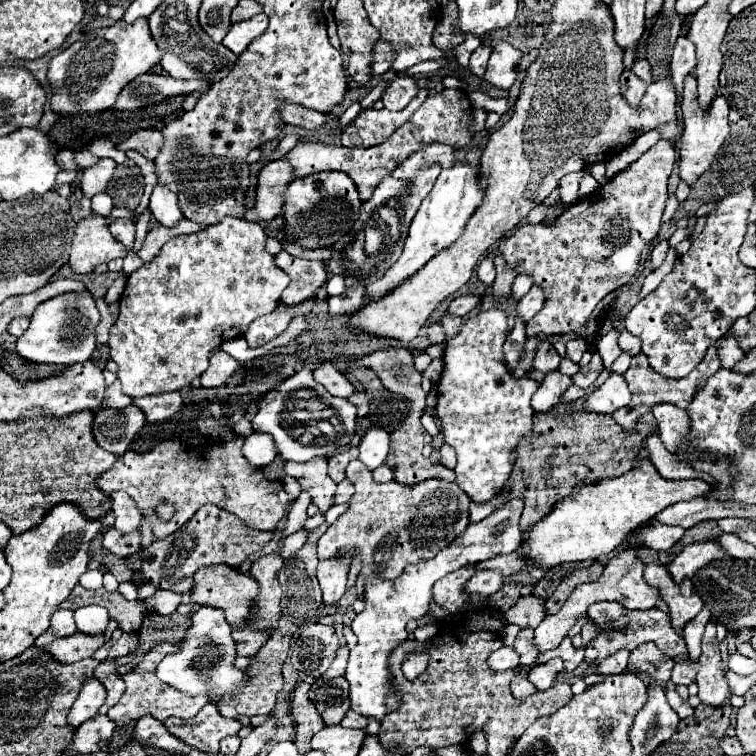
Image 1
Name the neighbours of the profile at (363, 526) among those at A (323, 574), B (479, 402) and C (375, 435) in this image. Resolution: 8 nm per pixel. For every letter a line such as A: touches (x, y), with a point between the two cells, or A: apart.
A: touches (335, 558)
B: touches (463, 491)
C: touches (364, 465)

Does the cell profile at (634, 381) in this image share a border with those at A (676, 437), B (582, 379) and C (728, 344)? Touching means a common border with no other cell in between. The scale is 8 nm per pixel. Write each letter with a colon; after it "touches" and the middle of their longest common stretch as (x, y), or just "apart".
A: touches (668, 403)
B: apart
C: touches (717, 355)

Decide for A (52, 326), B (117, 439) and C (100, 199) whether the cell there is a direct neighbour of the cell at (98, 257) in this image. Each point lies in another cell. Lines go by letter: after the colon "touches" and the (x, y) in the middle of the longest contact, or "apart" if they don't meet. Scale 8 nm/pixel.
A: apart
B: apart
C: touches (99, 214)

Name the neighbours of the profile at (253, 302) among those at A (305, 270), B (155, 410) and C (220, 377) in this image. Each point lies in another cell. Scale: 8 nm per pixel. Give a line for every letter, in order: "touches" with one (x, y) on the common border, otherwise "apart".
A: touches (286, 274)
B: touches (155, 393)
C: touches (207, 366)

